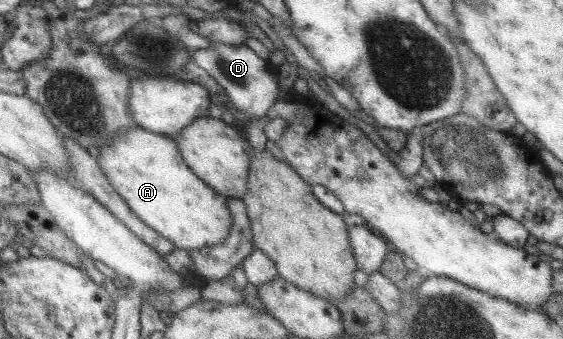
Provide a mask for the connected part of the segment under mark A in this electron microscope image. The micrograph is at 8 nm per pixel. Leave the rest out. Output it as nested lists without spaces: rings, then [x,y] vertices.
[[[138,126],[129,130],[117,132],[111,142],[99,148],[97,165],[101,168],[103,175],[113,191],[126,201],[127,207],[145,224],[169,240],[174,248],[185,252],[203,250],[211,245],[221,243],[230,231],[232,217],[229,213],[226,198],[210,189],[199,177],[185,165],[173,138],[161,136],[157,133],[147,132]]]

